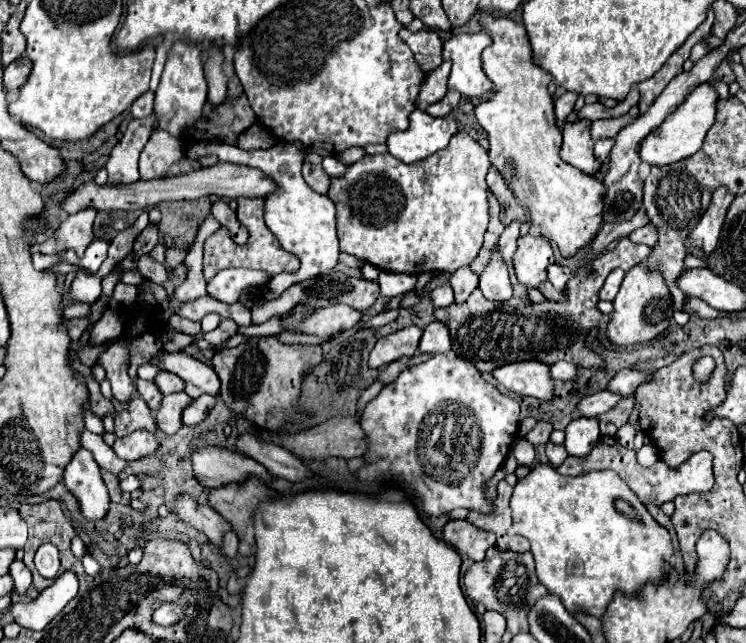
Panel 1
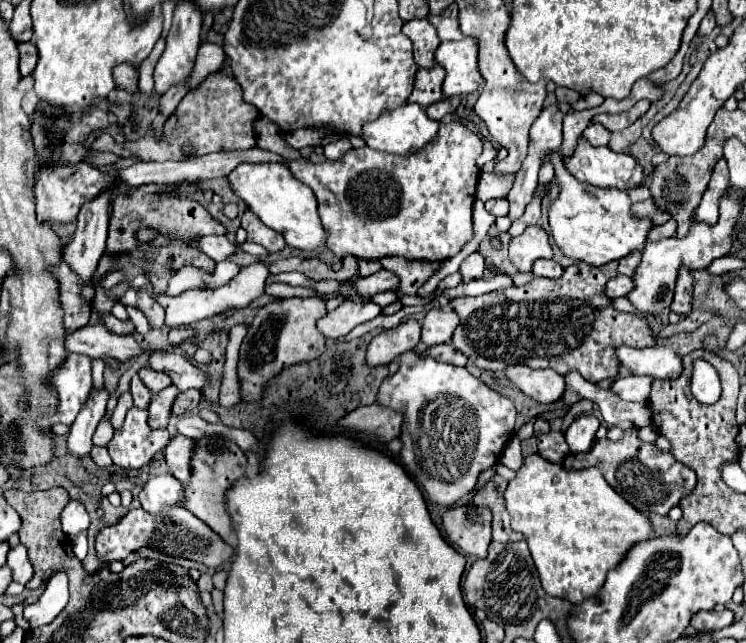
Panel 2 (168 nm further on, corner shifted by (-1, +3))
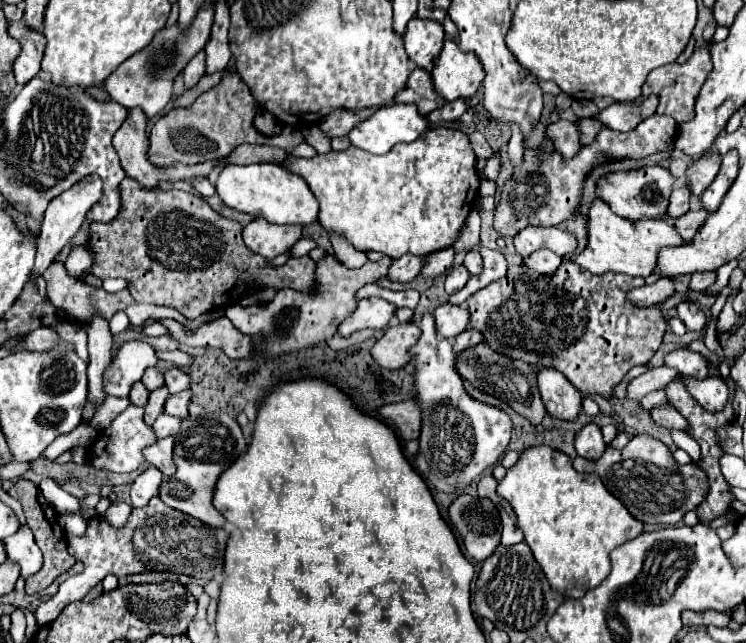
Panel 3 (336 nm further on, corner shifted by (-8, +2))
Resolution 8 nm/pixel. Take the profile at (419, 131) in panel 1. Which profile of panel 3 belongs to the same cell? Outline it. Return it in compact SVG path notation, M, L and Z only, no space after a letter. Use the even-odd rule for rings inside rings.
M392 103L390 107L380 107L374 115L370 115L364 121L358 121L352 127L352 133L348 133L348 139L352 145L356 145L358 149L364 149L368 153L374 155L384 155L388 153L396 143L410 143L414 139L418 139L428 127L426 117L422 117L416 109L416 105L402 105L402 103Z

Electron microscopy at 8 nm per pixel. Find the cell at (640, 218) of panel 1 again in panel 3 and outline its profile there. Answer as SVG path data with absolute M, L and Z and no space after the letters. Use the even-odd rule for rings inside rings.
M688 185L674 187L674 193L670 197L670 209L668 209L668 221L670 223L674 223L684 213L688 213L688 209L690 209L690 195L692 193L688 193Z

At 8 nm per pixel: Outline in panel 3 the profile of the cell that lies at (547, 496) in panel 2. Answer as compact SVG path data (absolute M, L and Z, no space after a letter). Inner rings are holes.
M532 445L520 453L514 467L506 471L506 477L496 489L518 515L518 525L524 531L524 543L532 549L534 559L540 563L552 589L560 591L564 597L580 599L584 593L600 585L610 573L610 551L642 533L642 523L636 521L616 497L612 497L600 477L578 473L566 453L552 449L548 445Z

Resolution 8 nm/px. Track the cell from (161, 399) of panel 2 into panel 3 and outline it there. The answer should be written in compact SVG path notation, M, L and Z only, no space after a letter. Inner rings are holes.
M160 387L160 389L156 389L156 391L150 393L148 405L144 407L144 423L152 425L152 423L156 421L156 417L158 417L158 415L162 413L162 409L164 409L166 399L168 399L168 389L166 389L166 387Z

